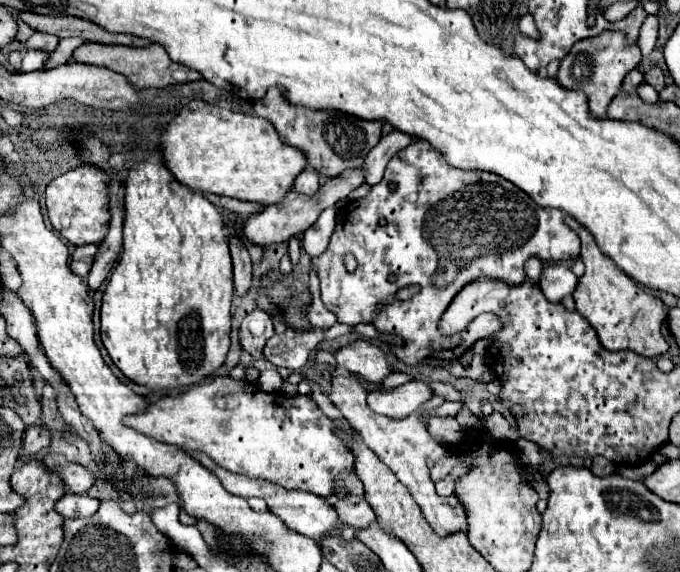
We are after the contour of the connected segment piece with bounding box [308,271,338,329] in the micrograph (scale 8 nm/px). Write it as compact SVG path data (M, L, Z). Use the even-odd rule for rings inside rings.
M310 273L310 293L312 293L312 305L308 309L308 321L312 323L312 327L320 327L320 329L330 329L332 325L338 323L336 315L332 315L332 311L328 311L324 307L324 303L320 301L320 293L318 293L318 281L316 281L316 273Z

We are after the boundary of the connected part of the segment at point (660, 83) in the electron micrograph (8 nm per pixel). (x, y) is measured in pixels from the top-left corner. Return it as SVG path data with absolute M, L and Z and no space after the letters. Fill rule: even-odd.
M652 65L650 71L644 73L644 81L648 85L652 85L656 91L660 91L664 87L664 73L662 73L662 69L658 65Z

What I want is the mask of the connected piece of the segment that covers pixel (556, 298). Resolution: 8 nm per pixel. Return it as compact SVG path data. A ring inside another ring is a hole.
M550 265L542 271L540 289L548 301L560 303L566 295L576 291L578 277L566 265Z

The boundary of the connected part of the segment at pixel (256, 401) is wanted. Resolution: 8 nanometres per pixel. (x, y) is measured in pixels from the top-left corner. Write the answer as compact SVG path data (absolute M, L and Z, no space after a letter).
M214 377L208 383L192 387L178 397L162 397L148 405L148 411L136 417L126 417L124 423L160 443L176 445L186 451L202 451L220 467L246 477L266 479L284 489L308 491L320 497L334 495L336 477L352 471L352 455L332 433L332 421L318 409L308 395L280 397L280 393L266 393L248 381L234 381L230 377Z

